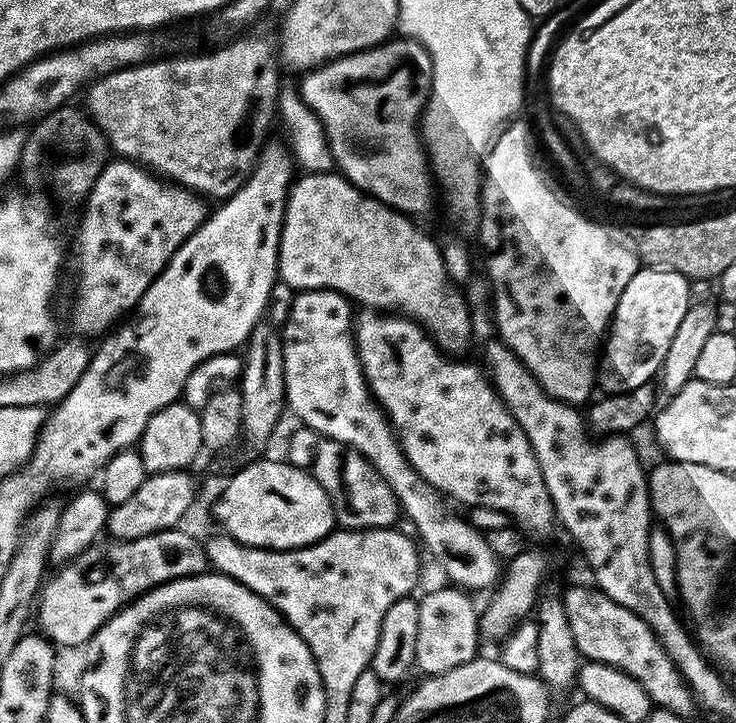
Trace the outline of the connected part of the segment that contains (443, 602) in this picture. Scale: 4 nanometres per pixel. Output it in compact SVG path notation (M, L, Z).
M436 586L425 591L425 596L418 600L420 609L415 667L421 668L425 677L446 674L446 670L454 670L454 666L477 659L476 647L482 644L478 604L476 608L467 591L456 586L447 587Z

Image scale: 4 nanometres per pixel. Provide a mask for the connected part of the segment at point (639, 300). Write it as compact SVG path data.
M647 266L630 278L609 324L598 366L597 383L603 393L629 392L649 383L659 373L679 323L692 303L690 287L688 277L676 271Z

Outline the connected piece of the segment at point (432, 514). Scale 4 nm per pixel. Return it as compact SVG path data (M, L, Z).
M323 288L317 292L297 291L292 300L292 309L288 312L288 321L282 327L284 341L284 399L290 412L298 417L301 425L313 428L332 440L342 442L348 448L353 448L362 454L382 474L386 486L394 490L396 500L400 504L401 513L416 527L415 535L419 543L432 551L434 559L440 563L440 568L449 576L453 585L464 590L472 588L488 588L499 581L502 575L502 561L494 550L487 544L485 533L479 532L474 525L469 524L463 515L455 516L446 503L445 497L422 474L410 466L396 433L383 408L372 398L368 390L368 383L356 353L356 333L354 331L354 308L347 296L340 296L338 292L331 292Z

